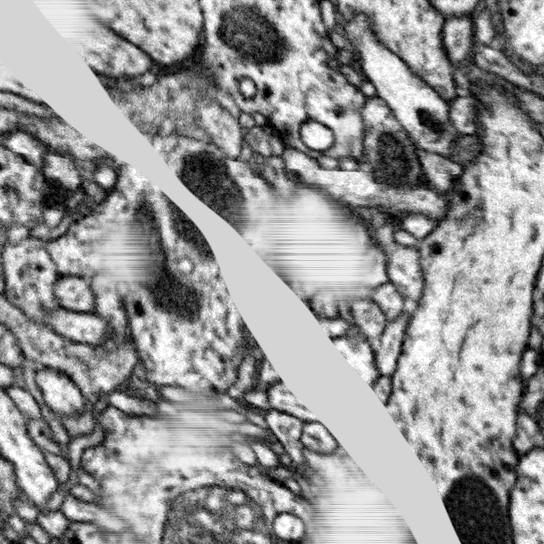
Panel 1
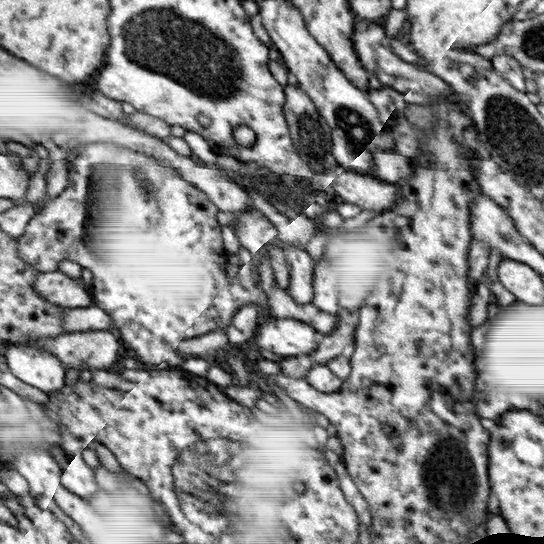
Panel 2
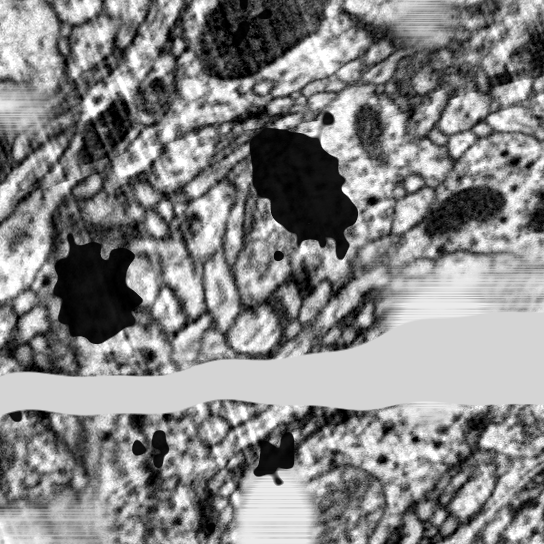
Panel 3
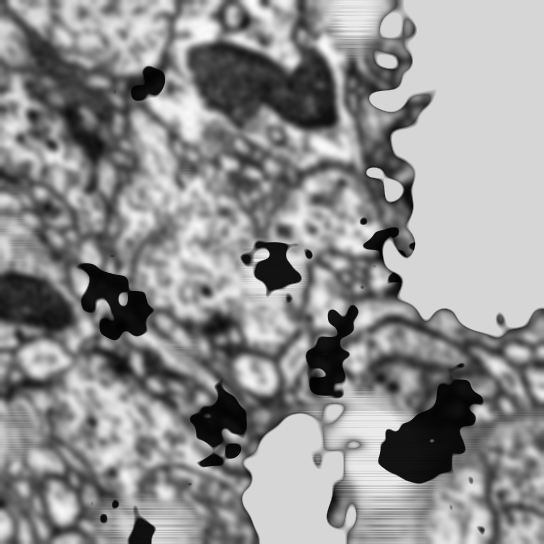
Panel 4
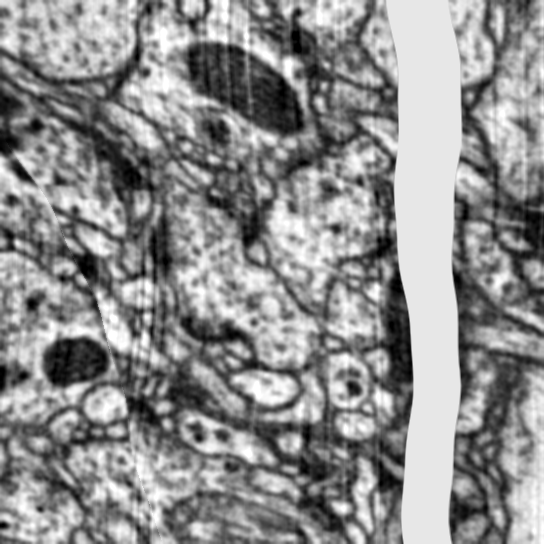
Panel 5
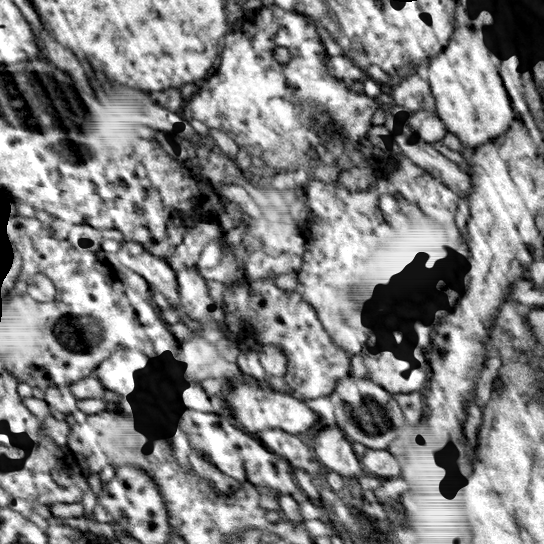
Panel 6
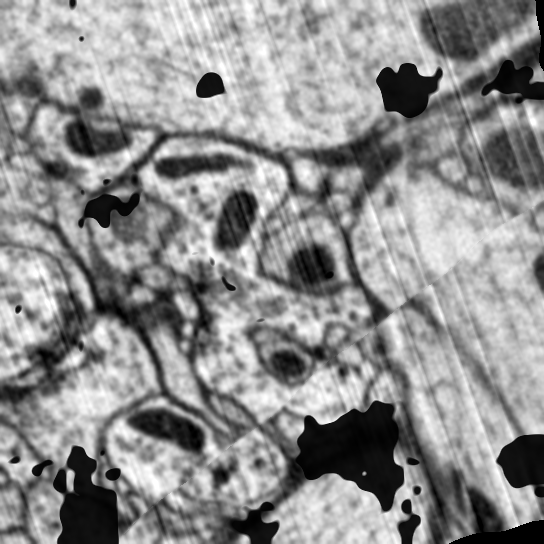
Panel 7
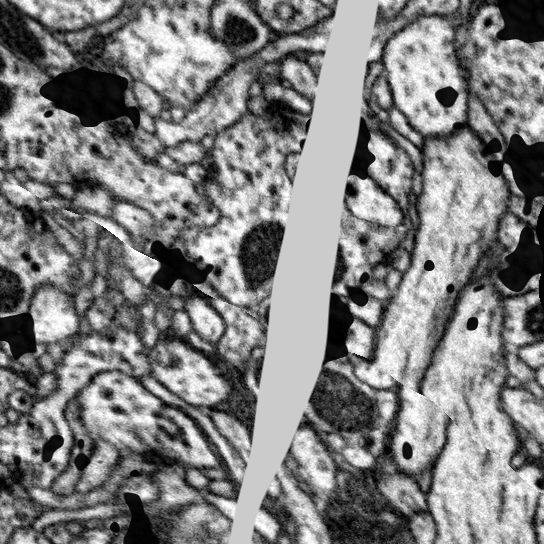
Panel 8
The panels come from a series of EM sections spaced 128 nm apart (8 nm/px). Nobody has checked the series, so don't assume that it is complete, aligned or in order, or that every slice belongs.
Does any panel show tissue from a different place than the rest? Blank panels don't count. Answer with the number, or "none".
7

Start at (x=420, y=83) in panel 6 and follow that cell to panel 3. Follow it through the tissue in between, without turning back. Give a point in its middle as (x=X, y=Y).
(x=90, y=43)

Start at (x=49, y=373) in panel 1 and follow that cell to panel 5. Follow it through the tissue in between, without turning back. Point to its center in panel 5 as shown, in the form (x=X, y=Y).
(x=105, y=405)

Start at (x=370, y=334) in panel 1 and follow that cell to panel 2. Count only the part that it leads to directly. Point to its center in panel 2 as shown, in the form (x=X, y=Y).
(x=326, y=297)

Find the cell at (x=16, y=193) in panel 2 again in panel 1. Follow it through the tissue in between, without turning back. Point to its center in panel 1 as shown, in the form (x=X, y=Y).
(x=26, y=144)

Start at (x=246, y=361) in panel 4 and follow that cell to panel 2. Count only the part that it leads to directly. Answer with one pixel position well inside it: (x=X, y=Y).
(x=288, y=338)

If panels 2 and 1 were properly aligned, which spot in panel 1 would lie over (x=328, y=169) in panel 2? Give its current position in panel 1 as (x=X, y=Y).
(x=409, y=165)

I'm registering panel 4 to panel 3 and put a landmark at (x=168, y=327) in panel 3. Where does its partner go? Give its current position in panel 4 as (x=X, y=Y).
(x=358, y=367)

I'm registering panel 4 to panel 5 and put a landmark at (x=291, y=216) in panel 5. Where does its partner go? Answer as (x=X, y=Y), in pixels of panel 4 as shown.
(x=295, y=205)

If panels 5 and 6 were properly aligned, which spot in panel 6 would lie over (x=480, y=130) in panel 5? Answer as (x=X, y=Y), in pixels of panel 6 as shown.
(x=482, y=176)

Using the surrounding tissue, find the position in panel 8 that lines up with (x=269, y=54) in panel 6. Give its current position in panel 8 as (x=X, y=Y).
(x=183, y=9)

